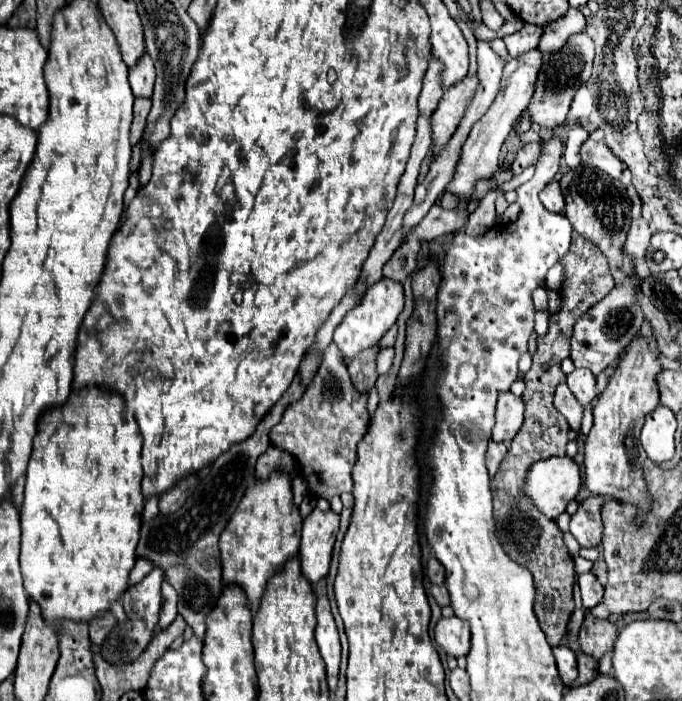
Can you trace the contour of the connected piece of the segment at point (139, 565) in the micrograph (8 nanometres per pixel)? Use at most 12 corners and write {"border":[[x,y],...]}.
{"border":[[139,557],[131,571],[131,585],[139,583],[151,569],[153,563]]}

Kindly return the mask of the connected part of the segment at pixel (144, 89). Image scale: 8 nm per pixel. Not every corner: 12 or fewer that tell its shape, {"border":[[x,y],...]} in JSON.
{"border":[[145,53],[129,69],[135,95],[151,97],[155,67]]}

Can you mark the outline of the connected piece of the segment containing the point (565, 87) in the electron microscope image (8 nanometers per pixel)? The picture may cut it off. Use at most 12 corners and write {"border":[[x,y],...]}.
{"border":[[573,35],[547,55],[527,107],[531,123],[563,125],[591,77],[593,41]]}

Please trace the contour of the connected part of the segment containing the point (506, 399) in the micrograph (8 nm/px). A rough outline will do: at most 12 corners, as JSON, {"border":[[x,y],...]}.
{"border":[[499,393],[492,440],[509,443],[523,425],[523,401]]}

